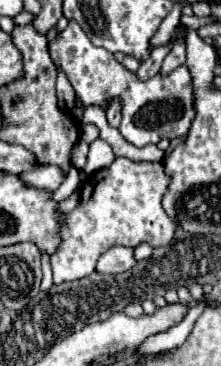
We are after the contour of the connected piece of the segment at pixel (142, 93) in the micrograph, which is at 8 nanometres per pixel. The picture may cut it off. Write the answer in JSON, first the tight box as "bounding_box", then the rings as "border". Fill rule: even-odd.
{"bounding_box":[50,21,194,147],"border":[[[70,21],[68,27],[50,43],[50,57],[58,63],[68,75],[76,97],[80,97],[82,105],[100,105],[104,107],[108,99],[114,95],[122,97],[122,123],[120,133],[126,141],[136,147],[144,147],[150,143],[158,143],[162,137],[174,139],[188,133],[194,117],[192,107],[192,91],[190,91],[190,73],[186,65],[174,69],[168,77],[152,77],[148,81],[138,81],[124,69],[112,53],[92,45],[86,33],[80,29],[76,21]]]}

